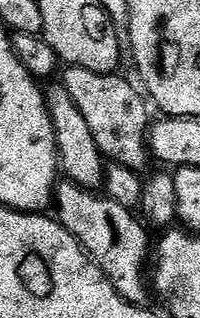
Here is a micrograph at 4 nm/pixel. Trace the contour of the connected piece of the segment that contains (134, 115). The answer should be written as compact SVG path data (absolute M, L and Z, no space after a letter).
M68 66L63 72L63 86L70 90L70 98L74 98L82 118L86 118L90 125L90 134L94 134L94 142L98 142L98 150L102 155L113 164L143 170L148 160L150 161L150 104L145 93L137 85L136 89L126 77L120 76L121 74L94 74L94 70L82 70L82 66Z

